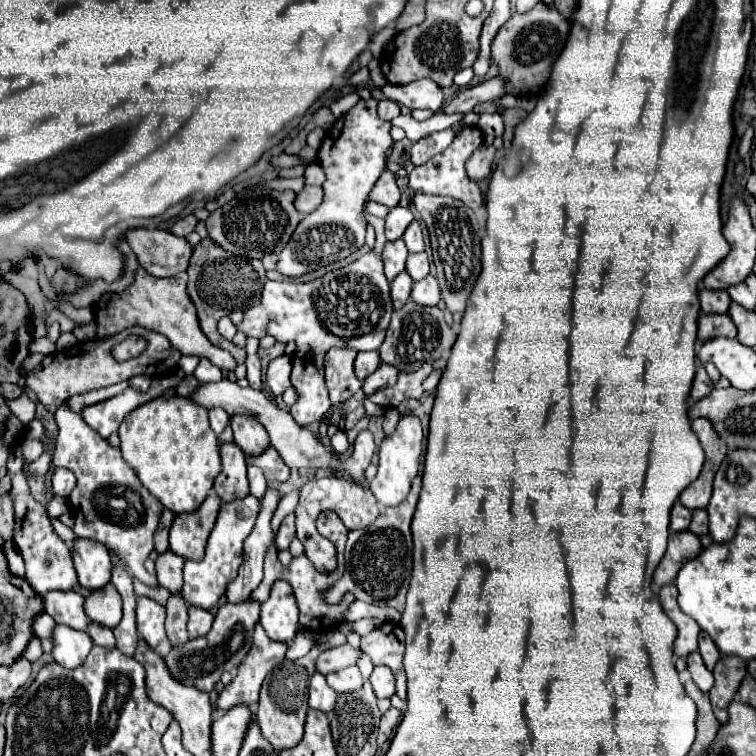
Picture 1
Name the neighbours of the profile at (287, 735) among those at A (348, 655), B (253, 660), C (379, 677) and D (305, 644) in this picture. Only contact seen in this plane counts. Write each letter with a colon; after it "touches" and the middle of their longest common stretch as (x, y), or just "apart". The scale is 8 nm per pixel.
A: touches (316, 661)
B: touches (263, 680)
C: apart
D: touches (300, 657)

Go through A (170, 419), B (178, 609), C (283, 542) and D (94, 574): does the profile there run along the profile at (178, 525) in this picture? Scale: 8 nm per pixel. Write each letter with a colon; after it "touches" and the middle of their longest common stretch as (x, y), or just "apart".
A: touches (198, 507)
B: apart
C: apart
D: apart

